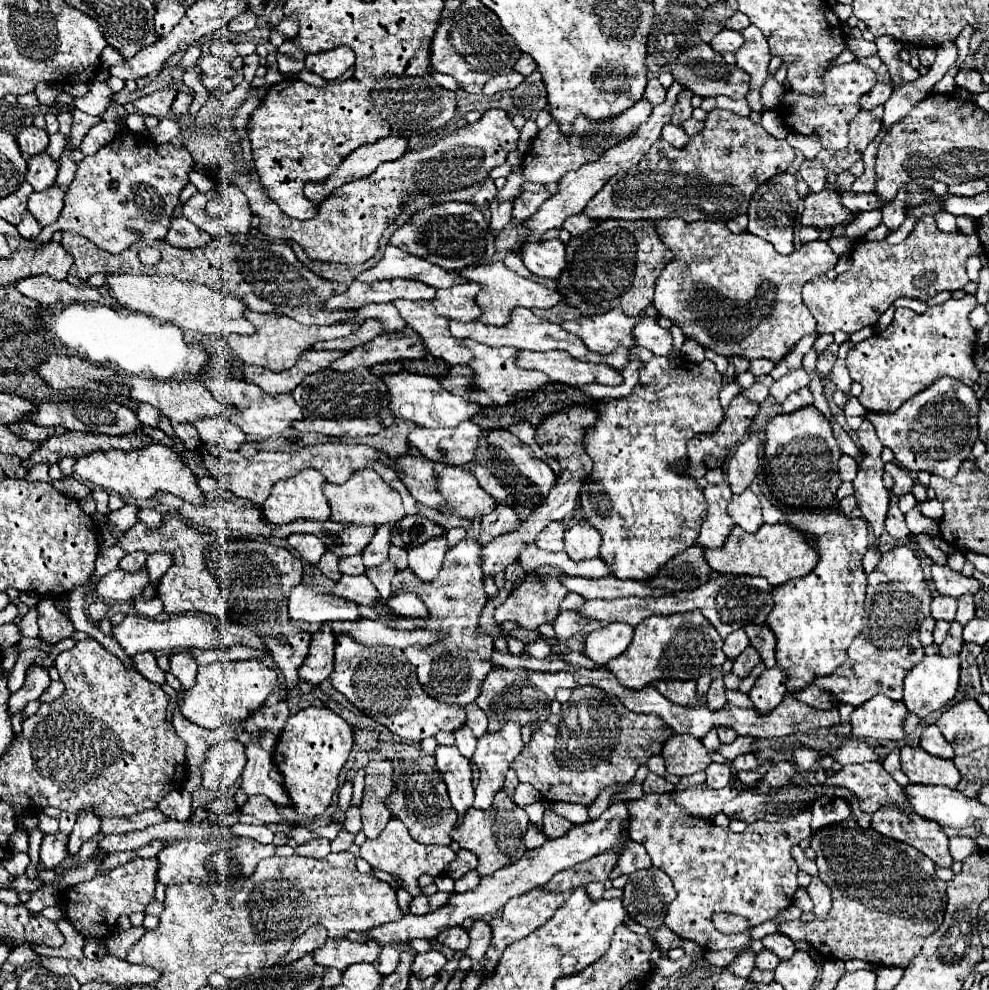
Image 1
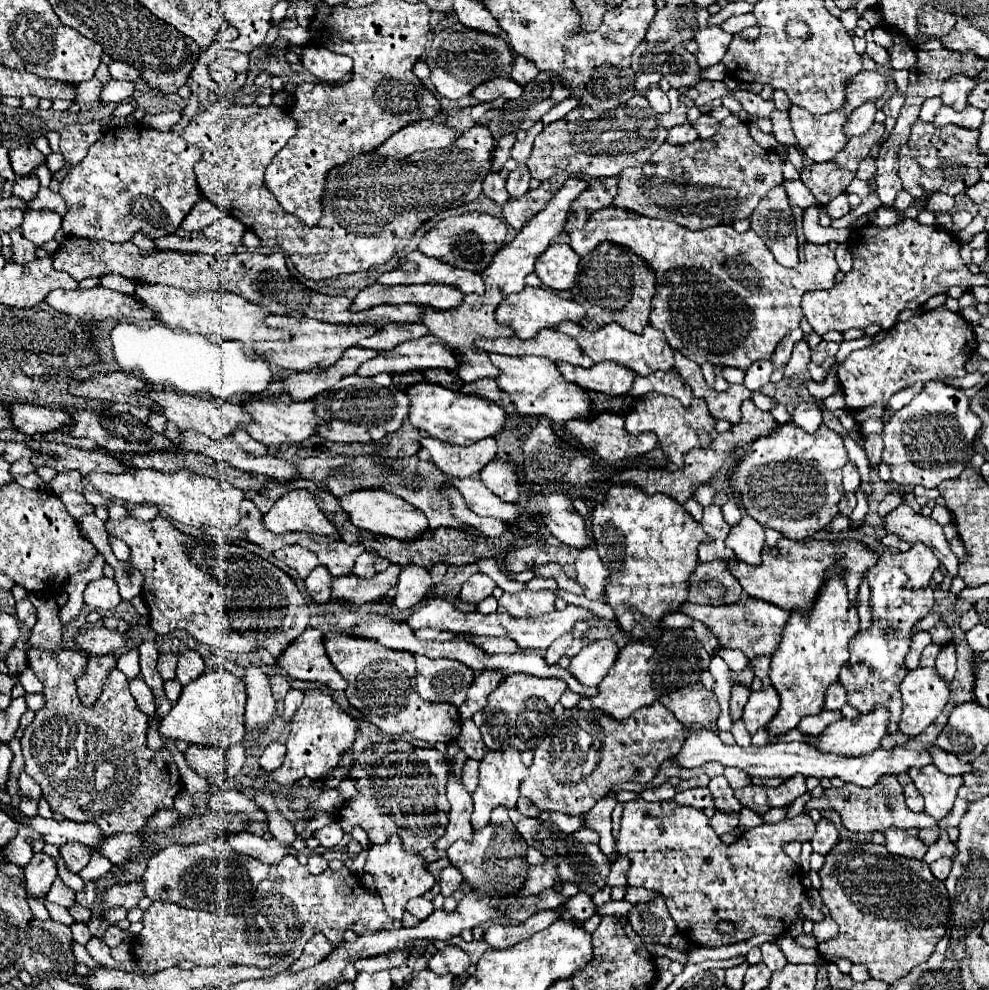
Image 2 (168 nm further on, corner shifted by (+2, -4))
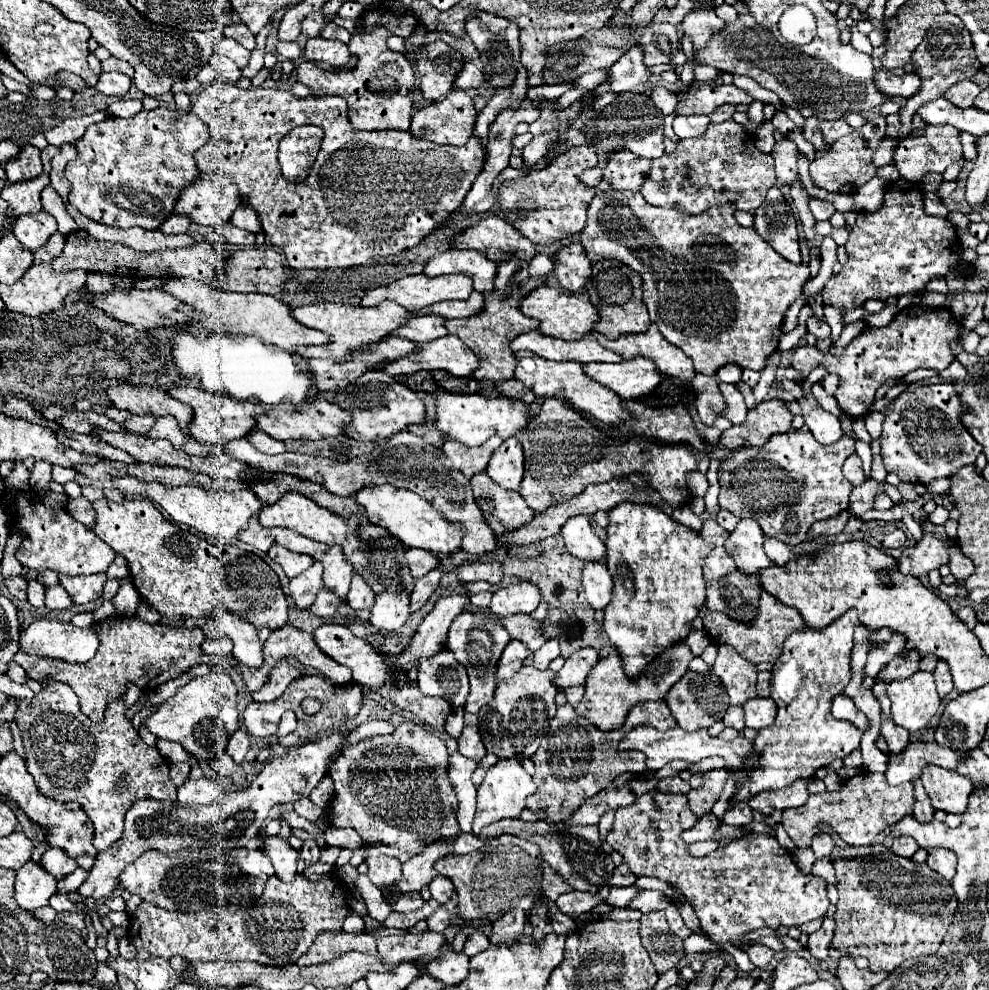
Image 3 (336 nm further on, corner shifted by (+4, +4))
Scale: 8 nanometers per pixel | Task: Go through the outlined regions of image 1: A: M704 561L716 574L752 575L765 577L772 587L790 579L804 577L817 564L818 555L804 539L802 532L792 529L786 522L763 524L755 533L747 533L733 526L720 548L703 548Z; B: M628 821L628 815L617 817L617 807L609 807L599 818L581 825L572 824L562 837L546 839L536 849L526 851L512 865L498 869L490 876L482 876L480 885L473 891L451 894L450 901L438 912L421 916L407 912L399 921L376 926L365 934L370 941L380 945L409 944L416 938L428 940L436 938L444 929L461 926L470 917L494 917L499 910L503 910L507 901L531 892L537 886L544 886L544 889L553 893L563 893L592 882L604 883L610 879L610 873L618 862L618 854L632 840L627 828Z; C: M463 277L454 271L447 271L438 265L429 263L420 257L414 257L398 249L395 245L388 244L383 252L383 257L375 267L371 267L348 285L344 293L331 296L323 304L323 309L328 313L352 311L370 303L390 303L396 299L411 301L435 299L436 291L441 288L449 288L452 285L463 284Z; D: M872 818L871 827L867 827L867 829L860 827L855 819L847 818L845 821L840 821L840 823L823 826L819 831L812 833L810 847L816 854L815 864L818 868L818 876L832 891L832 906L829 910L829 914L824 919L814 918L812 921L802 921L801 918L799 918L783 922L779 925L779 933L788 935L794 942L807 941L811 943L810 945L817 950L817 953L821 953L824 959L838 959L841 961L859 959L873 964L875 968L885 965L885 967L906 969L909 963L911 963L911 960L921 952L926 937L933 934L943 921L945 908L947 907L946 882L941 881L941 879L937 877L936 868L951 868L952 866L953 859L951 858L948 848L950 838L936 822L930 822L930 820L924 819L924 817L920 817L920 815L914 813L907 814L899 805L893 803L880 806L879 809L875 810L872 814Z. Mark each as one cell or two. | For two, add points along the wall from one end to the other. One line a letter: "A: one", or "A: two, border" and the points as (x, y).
A: one
B: two, border (617, 854), (614, 851), (606, 851), (593, 855), (583, 862), (558, 872), (544, 886)
C: two, border (355, 280), (372, 282), (382, 278), (412, 278), (438, 289)
D: two, border (870, 827), (890, 838), (914, 846), (936, 867)

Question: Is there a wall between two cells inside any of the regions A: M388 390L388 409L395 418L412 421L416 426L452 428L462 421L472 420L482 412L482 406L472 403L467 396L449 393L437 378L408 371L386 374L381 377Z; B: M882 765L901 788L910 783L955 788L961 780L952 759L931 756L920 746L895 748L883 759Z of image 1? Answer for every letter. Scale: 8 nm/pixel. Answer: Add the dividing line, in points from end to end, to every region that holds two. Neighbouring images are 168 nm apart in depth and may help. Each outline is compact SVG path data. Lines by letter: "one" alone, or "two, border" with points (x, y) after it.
A: one
B: two, border (900, 750), (900, 770), (910, 782)

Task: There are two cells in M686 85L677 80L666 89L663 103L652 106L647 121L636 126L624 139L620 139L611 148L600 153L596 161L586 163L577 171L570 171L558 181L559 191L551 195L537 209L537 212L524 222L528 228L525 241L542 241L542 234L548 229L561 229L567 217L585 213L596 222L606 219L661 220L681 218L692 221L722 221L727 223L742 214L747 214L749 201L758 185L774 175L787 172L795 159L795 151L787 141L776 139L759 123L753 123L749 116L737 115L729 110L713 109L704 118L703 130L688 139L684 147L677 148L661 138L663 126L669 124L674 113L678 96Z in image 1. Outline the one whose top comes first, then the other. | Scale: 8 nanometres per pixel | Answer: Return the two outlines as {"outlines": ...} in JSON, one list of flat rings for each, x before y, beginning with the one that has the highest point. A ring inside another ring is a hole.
{"outlines":[[[677,80,673,81,672,85,666,89,666,96,663,103,657,106,652,106,652,111,647,118,647,121,636,126,630,134,627,134,624,139,620,139,612,145,611,148,604,150,600,153,599,158,596,161,586,163,582,167,579,167,577,171,570,171,563,175,563,178,558,181,559,191,556,194,551,195,537,209,537,212,530,217,530,220,524,222,524,226,528,228,528,234,525,241,538,242,542,241,542,234,548,229,561,229,563,222,567,217,578,215,583,212,590,199,595,197,595,194,605,186,607,181,611,180,611,177,616,173,622,172,622,170,628,170,633,165,639,163,639,160,643,158,645,153,648,153,651,145,661,138,661,131,663,126,669,124,671,116,674,113,678,96,686,89,686,85]],[[713,109,704,118,703,130,688,139,684,147,677,148,659,138,651,145,639,163,628,170,616,173,583,209,585,216,596,222,606,219,661,220,681,218,692,221,722,221,727,223,747,214,749,201,758,185,774,175,787,172,795,159,795,151,787,141,776,139,749,116,737,115,729,110]]]}

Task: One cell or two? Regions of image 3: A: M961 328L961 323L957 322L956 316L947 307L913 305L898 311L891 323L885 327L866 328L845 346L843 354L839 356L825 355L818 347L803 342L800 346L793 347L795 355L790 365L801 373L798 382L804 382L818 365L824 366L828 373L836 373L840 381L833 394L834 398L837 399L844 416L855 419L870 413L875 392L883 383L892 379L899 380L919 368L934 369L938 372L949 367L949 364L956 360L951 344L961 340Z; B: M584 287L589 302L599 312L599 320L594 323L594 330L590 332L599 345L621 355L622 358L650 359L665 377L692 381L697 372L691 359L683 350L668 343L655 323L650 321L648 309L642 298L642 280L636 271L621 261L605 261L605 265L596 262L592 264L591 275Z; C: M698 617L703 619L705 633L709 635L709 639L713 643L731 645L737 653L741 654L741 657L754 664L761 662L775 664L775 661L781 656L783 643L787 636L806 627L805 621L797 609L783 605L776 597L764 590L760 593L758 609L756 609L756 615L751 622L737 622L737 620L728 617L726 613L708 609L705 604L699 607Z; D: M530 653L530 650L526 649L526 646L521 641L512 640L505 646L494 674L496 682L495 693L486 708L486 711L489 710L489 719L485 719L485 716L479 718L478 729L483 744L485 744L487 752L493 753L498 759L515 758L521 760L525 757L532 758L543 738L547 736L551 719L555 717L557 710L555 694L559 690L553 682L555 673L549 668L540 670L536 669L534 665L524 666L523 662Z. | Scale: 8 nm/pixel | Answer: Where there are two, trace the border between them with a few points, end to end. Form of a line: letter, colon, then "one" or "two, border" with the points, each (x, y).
A: one
B: two, border (651, 322), (644, 331), (623, 333), (614, 338), (594, 330)
C: one
D: two, border (524, 666), (508, 679), (500, 680), (496, 684)

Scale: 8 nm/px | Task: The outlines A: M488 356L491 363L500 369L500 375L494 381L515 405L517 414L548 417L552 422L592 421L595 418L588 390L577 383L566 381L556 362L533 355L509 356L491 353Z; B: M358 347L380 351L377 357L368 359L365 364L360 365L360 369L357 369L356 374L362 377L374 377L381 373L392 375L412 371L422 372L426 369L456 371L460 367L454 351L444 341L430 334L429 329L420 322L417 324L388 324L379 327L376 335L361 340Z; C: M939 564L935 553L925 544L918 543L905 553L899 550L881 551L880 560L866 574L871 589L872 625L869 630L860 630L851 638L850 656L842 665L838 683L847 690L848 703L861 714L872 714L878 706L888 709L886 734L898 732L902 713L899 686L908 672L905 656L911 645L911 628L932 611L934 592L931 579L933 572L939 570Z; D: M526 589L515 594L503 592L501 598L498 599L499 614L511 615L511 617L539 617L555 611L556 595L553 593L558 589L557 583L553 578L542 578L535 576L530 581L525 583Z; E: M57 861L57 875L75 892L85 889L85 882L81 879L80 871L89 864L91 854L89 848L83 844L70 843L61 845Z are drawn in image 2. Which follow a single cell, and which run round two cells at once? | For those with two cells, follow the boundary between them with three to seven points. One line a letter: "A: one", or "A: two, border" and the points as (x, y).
A: one
B: two, border (430, 334), (420, 336), (414, 340), (400, 342), (392, 348), (380, 352)
C: one
D: two, border (525, 589), (549, 589), (553, 591)
E: two, border (60, 854), (64, 865), (72, 872), (79, 874)

